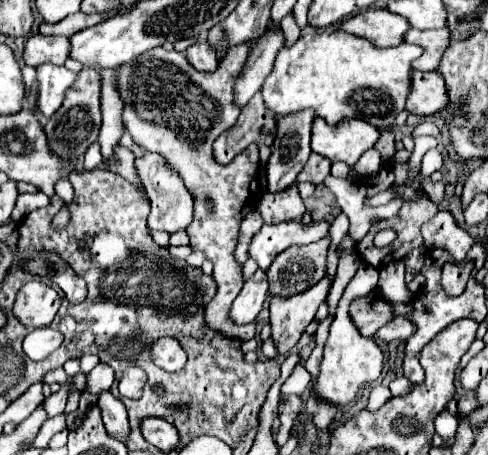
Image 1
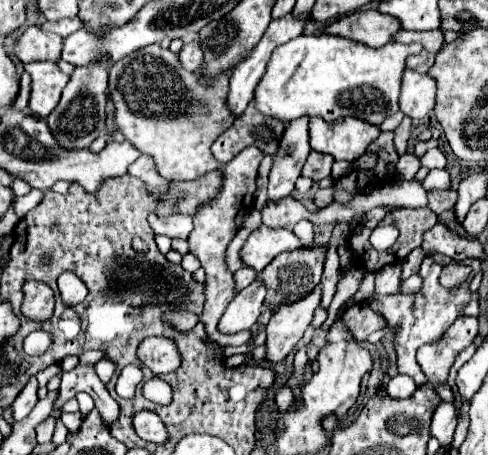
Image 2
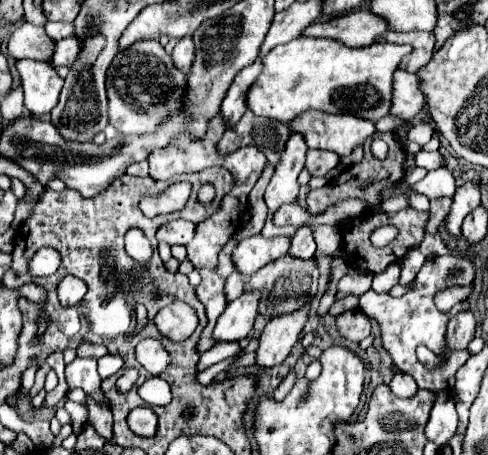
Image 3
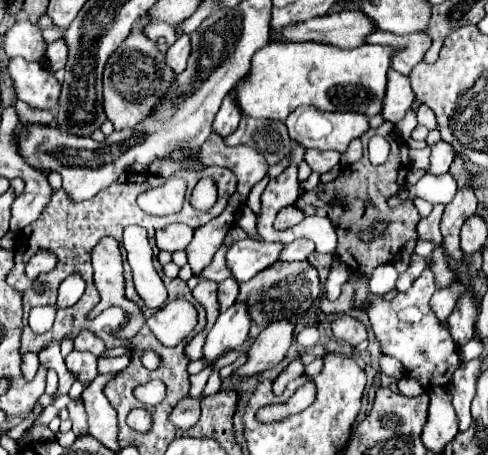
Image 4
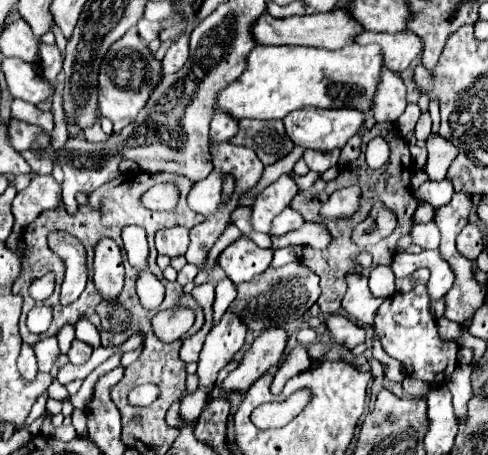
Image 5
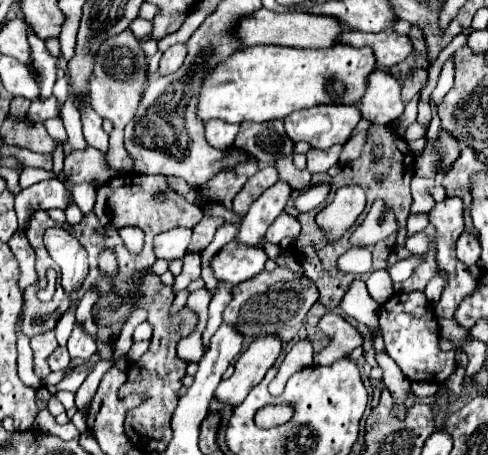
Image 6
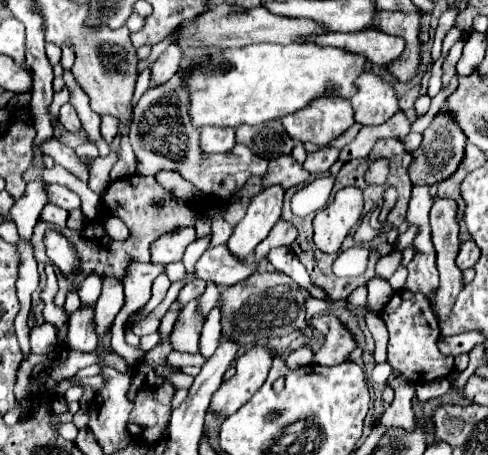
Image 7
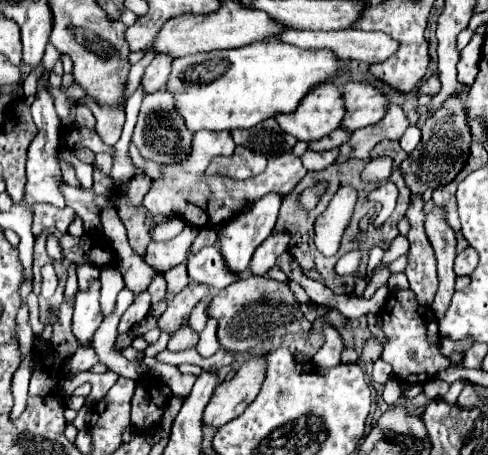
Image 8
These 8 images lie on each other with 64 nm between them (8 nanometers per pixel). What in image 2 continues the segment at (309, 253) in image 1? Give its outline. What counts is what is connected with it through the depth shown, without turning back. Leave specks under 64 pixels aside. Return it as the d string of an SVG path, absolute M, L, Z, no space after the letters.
M300 248L300 250L292 250L292 252L284 252L284 254L276 256L276 258L272 260L272 264L268 264L268 266L256 276L256 280L264 282L264 286L266 286L266 290L268 290L264 304L274 312L280 304L294 304L296 300L302 300L304 296L308 296L308 294L316 288L316 284L318 284L320 280L306 280L306 278L320 278L320 274L322 274L322 272L320 272L320 266L322 266L320 258L322 258L322 256L324 256L322 248L312 248L312 250Z

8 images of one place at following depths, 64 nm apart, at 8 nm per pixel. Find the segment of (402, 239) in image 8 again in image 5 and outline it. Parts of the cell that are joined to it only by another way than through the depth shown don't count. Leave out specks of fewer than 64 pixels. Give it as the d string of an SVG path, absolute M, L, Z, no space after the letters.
M420 204L412 216L412 224L426 224L432 220L432 212L434 208L430 204Z

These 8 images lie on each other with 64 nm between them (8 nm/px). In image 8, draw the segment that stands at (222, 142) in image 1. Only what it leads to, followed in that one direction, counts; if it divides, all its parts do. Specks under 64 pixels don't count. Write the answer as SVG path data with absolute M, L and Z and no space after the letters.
M268 118L248 130L232 130L230 134L238 146L250 148L266 158L290 152L296 144L296 138L288 136L288 132L284 132L274 118Z

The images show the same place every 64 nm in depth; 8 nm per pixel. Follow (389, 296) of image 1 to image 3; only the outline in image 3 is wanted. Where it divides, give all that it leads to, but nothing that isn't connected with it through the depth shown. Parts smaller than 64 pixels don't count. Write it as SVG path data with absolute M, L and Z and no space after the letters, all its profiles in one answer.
M390 264L384 272L374 274L371 289L378 294L388 293L392 286L398 284L398 276L400 276L400 264Z

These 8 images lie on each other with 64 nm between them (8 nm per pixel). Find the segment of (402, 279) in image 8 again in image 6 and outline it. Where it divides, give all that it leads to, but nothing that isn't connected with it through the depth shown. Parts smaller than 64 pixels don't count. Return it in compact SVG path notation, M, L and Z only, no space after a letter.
M414 256L414 258L404 258L404 260L400 260L398 264L394 264L394 266L390 268L390 278L392 278L392 282L394 282L394 284L404 282L404 280L410 276L410 272L416 268L418 260L422 260L422 258L420 258L420 256Z

